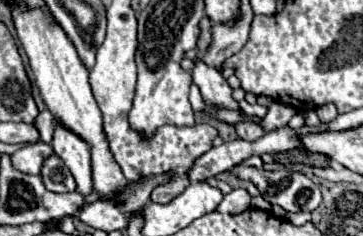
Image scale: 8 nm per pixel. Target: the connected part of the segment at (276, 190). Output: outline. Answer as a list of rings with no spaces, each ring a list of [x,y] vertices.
[[[235,166],[229,172],[235,174],[239,180],[253,182],[269,204],[279,204],[285,212],[303,210],[297,202],[303,190],[309,190],[309,198],[305,204],[307,212],[313,212],[321,204],[319,188],[305,174],[299,174],[293,170],[267,172],[267,170],[257,170],[257,168],[249,168],[249,166]]]

